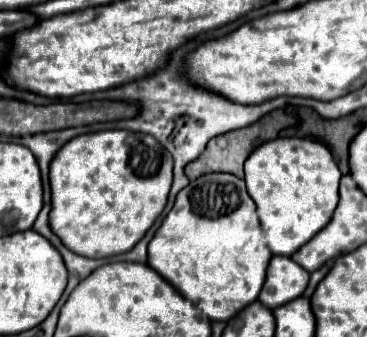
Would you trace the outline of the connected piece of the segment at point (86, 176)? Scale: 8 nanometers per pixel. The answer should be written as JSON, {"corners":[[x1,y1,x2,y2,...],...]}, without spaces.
{"corners":[[131,130,91,132,69,140,55,154,49,182,53,232,73,252,109,258,129,252,163,212,173,182,173,156,149,134]]}

